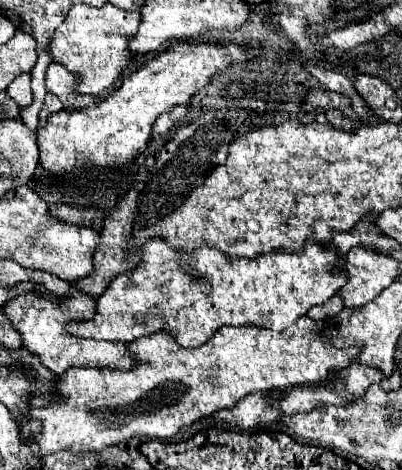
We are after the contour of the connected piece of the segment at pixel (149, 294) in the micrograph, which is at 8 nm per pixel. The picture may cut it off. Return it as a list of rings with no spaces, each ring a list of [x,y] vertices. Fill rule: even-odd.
[[[375,215],[365,217],[355,225],[349,233],[333,233],[333,245],[329,249],[315,245],[315,241],[307,241],[303,253],[267,253],[265,257],[257,257],[251,261],[243,259],[227,259],[217,249],[203,247],[195,249],[195,253],[179,253],[177,249],[171,249],[163,239],[151,239],[141,247],[141,259],[137,267],[129,273],[117,275],[111,285],[95,299],[95,317],[89,321],[71,321],[67,323],[65,331],[73,337],[89,337],[89,339],[105,339],[105,341],[135,341],[139,337],[165,331],[175,337],[175,341],[189,349],[189,347],[201,347],[205,345],[217,329],[225,325],[255,325],[255,327],[267,327],[273,331],[281,331],[289,325],[293,325],[299,317],[303,317],[313,305],[321,305],[329,301],[339,285],[343,285],[343,265],[337,259],[335,251],[339,251],[343,257],[347,255],[347,249],[351,245],[371,245],[371,237],[379,237],[375,233]],[[187,267],[199,269],[201,279],[191,277]]]

